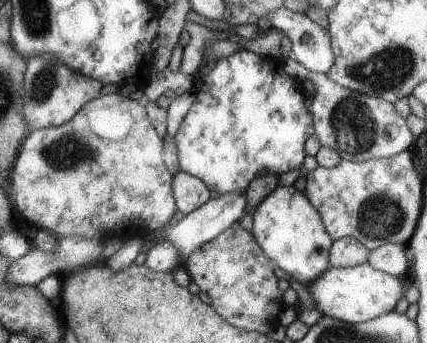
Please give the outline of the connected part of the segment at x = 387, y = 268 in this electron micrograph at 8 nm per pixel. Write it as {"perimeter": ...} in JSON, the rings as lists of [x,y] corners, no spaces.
{"perimeter":[[[388,243],[370,250],[367,263],[373,269],[394,275],[398,278],[407,276],[410,272],[409,253],[406,246]]]}

